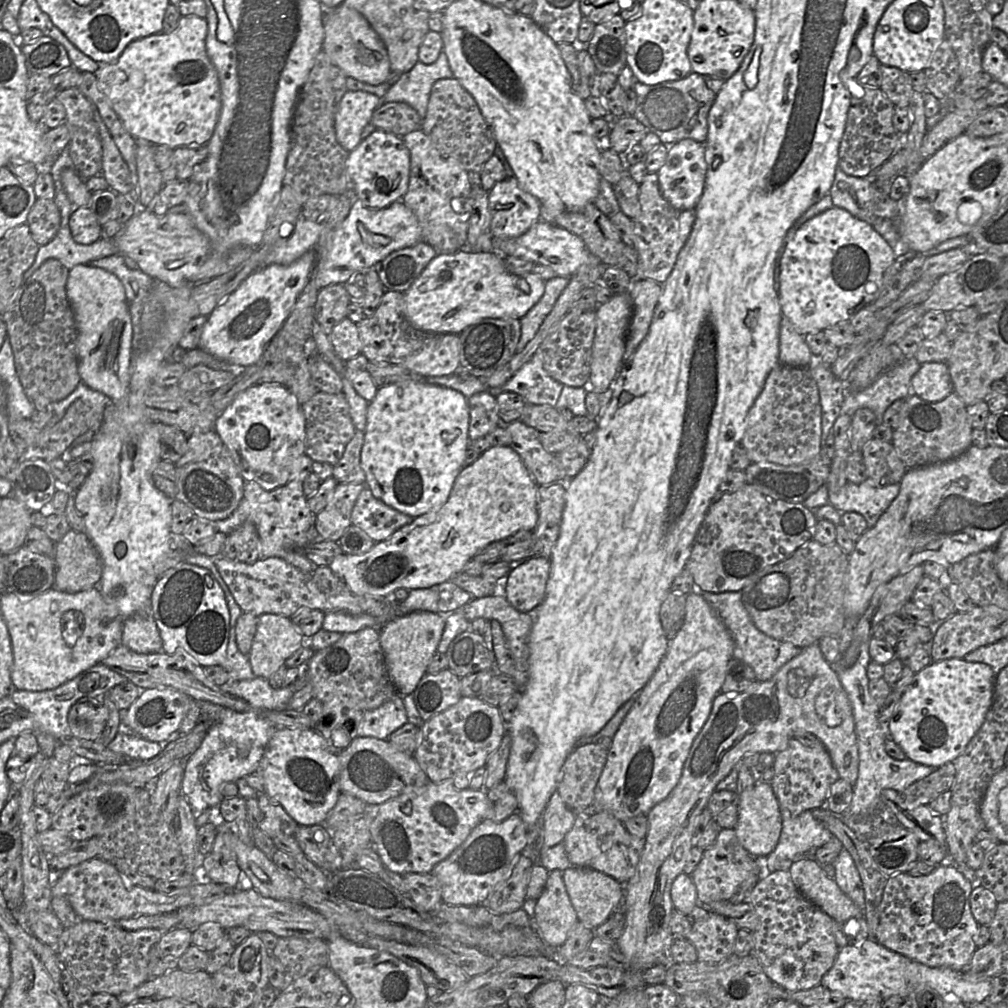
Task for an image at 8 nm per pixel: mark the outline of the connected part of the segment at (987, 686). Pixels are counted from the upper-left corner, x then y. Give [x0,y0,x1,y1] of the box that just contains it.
[888,658,995,769]

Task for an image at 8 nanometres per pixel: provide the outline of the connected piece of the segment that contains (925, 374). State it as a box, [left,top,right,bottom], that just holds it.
[911,362,953,402]

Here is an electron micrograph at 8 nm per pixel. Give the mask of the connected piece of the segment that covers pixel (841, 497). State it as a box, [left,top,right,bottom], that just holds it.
[828,478,900,528]

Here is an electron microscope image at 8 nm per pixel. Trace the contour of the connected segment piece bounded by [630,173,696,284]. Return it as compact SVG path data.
M648 173L639 186L639 214L630 219L633 222L633 248L638 253L636 277L632 279L648 279L664 284L690 236L696 219L695 210L673 208L660 192L658 174Z

